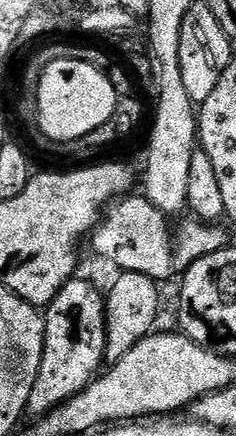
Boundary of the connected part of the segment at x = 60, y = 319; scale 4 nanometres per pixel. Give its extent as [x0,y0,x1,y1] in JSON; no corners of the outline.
[26,279,106,418]

